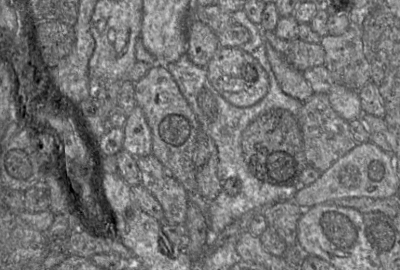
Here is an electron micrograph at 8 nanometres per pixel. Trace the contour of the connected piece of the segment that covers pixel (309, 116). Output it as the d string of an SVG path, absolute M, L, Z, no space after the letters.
M313 93L310 98L302 102L296 119L303 136L307 164L320 173L329 169L338 159L358 144L350 131L349 122L335 112L327 94Z

